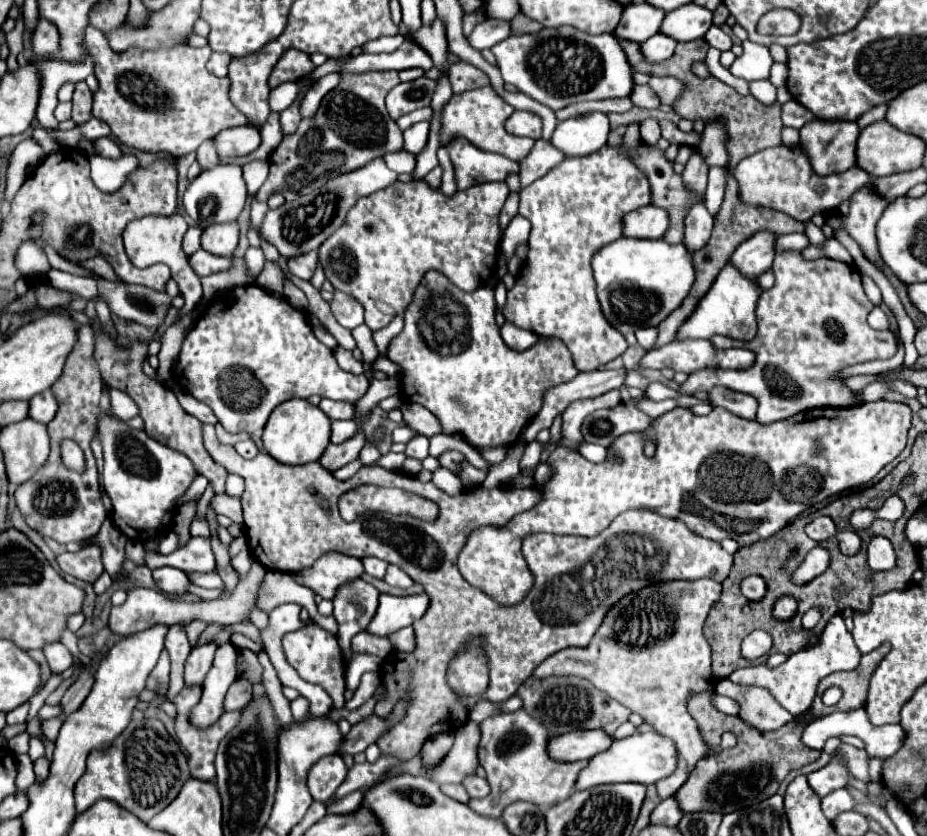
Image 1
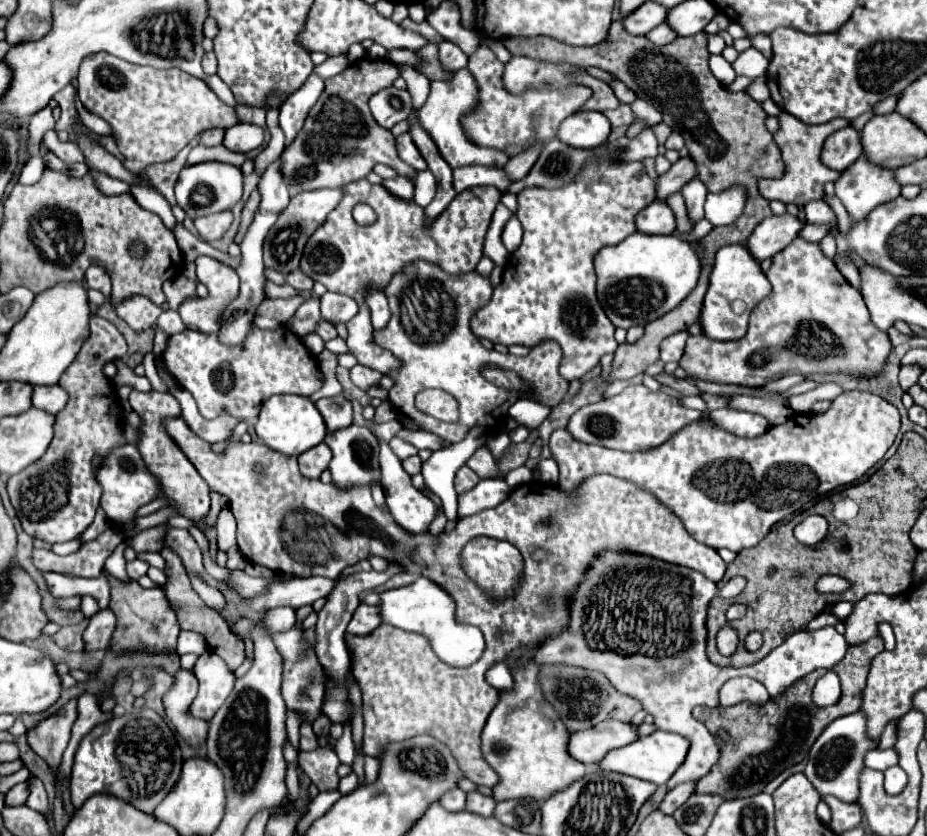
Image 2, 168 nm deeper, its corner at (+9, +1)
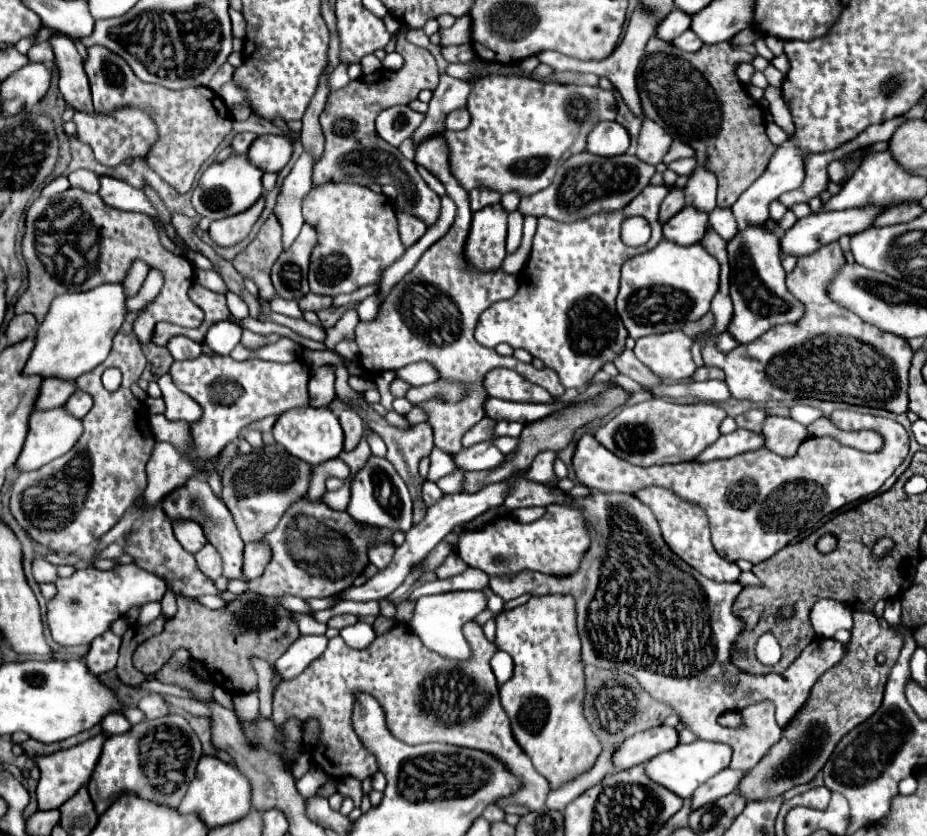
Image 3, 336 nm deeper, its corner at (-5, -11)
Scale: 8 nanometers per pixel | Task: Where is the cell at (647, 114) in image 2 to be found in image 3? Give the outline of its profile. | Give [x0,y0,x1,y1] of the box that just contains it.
[637,120,671,166]

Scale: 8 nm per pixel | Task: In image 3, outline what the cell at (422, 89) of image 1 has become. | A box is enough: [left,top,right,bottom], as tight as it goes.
[377,106,423,146]

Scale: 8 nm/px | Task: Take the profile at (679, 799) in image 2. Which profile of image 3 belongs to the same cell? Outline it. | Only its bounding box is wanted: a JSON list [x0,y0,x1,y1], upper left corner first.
[693,768,747,808]

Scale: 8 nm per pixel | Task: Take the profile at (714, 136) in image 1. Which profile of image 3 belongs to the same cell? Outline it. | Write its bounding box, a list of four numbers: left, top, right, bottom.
[659,188,685,224]

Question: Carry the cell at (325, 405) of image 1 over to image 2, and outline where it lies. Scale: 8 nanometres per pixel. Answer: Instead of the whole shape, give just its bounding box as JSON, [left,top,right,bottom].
[315,394,353,430]

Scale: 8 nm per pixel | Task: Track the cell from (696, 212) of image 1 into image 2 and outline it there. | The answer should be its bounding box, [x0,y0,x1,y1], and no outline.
[681,180,707,224]

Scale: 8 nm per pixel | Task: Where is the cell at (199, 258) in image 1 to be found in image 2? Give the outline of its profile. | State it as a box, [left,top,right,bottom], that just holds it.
[195,256,239,326]

